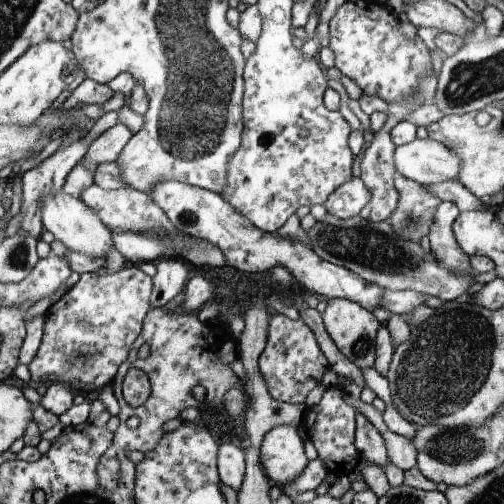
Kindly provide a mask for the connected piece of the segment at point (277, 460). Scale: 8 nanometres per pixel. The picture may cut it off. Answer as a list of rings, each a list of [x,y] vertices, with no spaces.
[[[289,425],[276,426],[264,436],[260,455],[267,478],[281,488],[294,481],[309,462],[297,428]]]

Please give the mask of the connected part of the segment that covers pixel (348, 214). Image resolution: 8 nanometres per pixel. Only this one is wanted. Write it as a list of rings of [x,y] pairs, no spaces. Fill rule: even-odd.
[[[353,177],[337,187],[328,196],[324,207],[327,213],[338,219],[348,219],[360,215],[360,212],[371,202],[370,192],[360,178]]]

